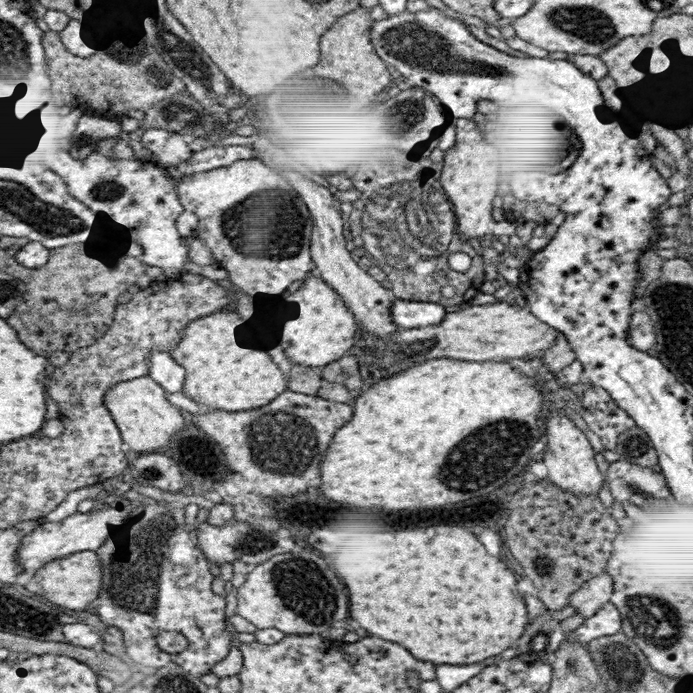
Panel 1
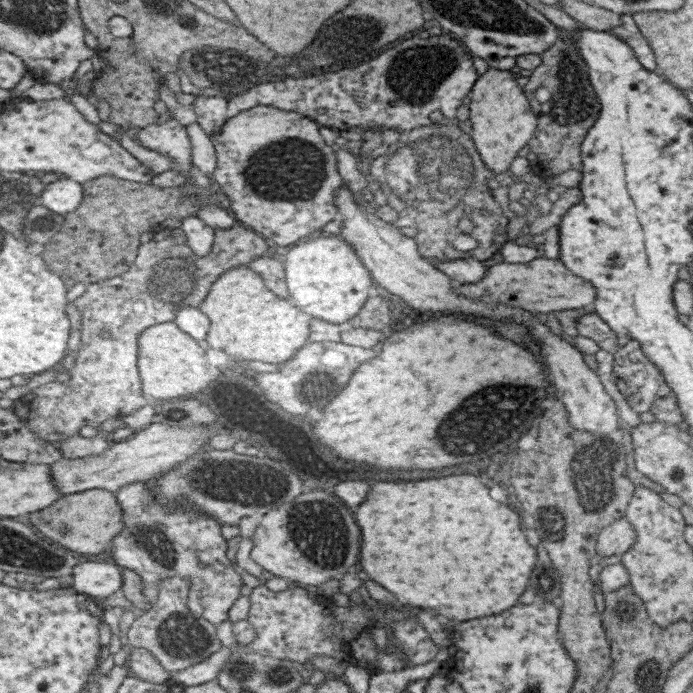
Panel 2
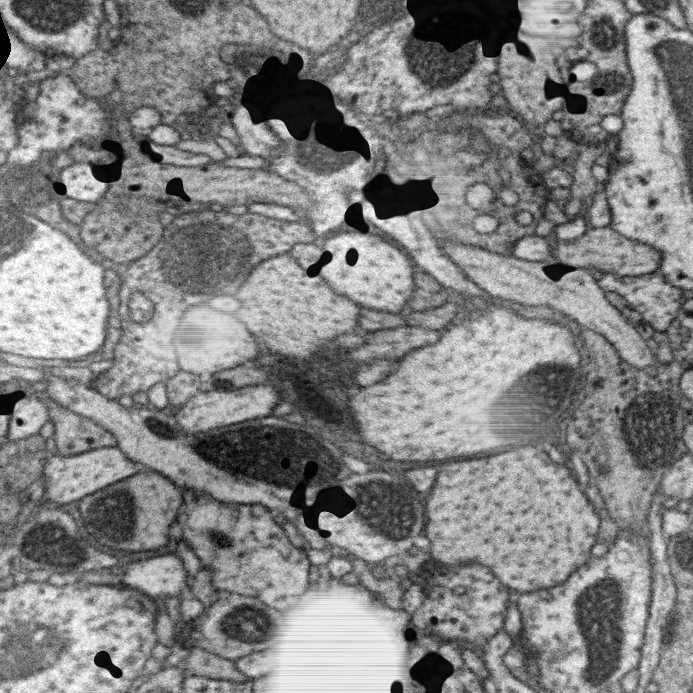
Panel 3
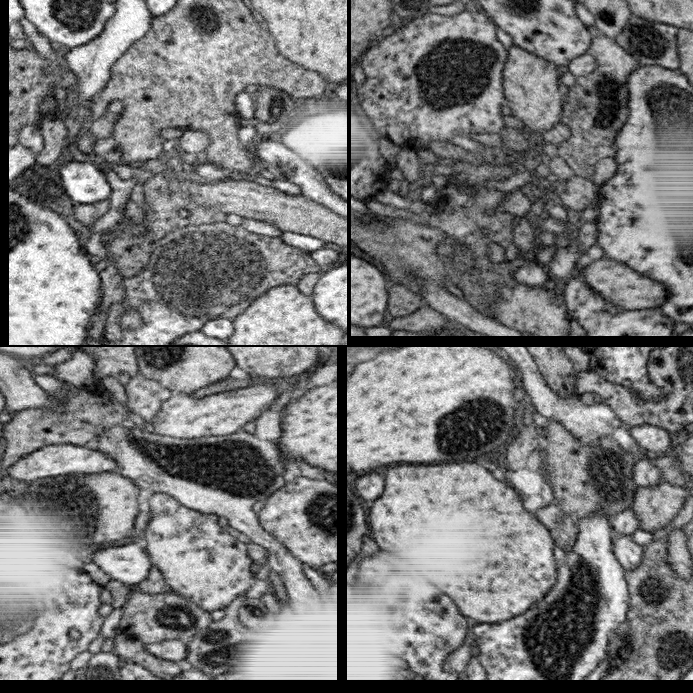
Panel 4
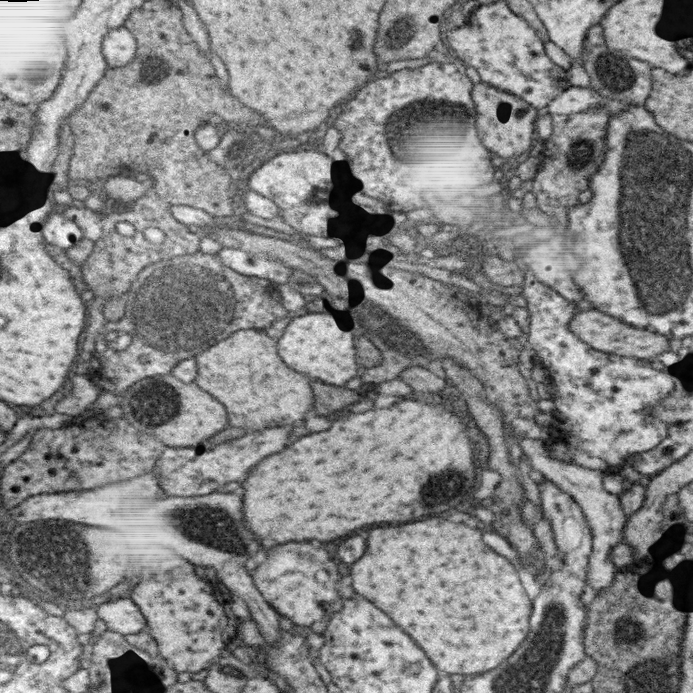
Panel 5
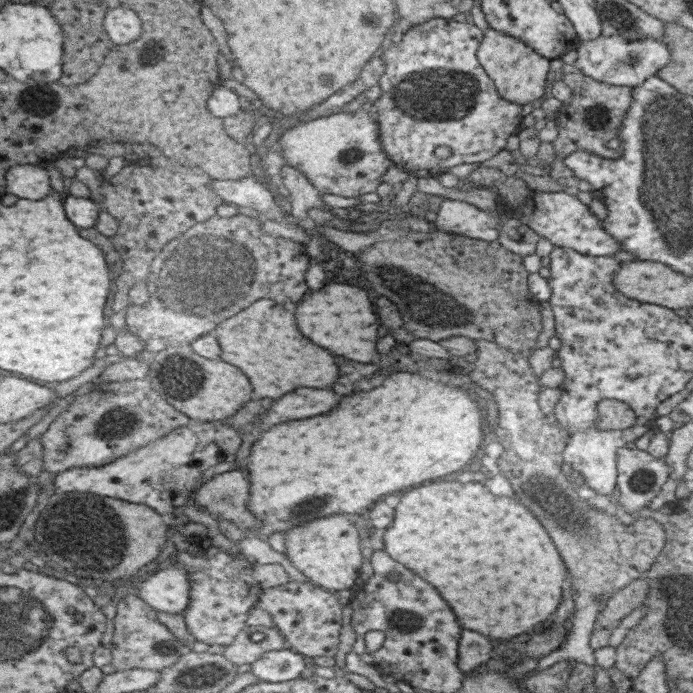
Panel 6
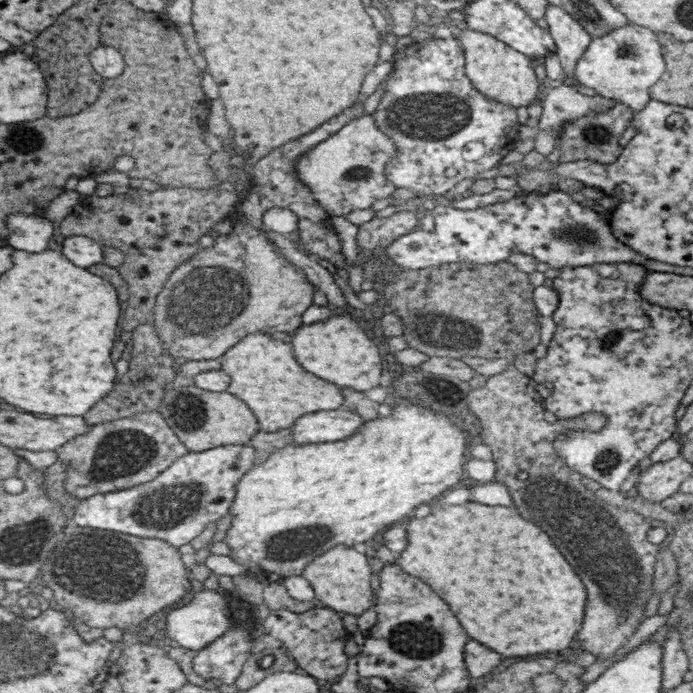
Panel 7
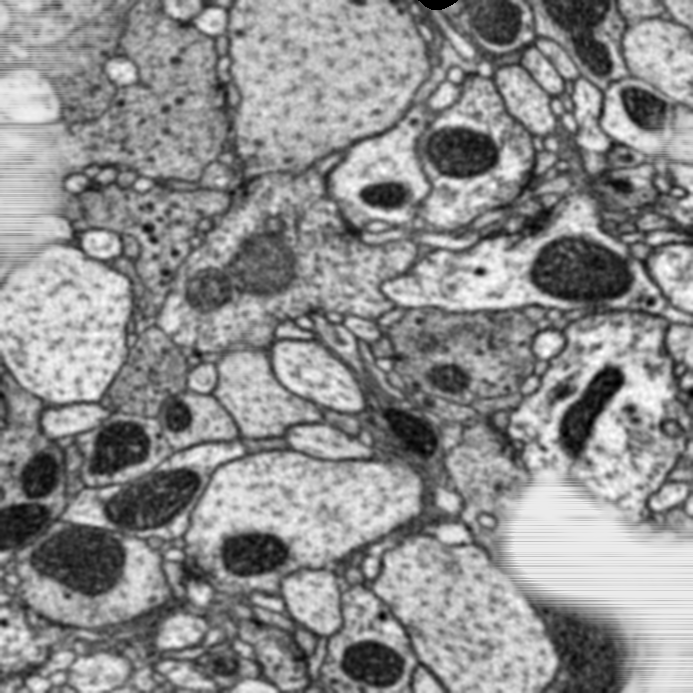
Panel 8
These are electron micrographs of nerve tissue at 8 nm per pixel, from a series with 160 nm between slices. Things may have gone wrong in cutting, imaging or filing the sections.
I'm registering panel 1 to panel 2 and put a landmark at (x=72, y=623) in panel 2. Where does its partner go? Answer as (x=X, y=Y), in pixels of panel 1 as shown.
(x=72, y=684)

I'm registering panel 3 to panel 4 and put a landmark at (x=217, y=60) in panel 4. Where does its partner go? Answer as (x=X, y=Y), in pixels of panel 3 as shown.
(x=206, y=55)

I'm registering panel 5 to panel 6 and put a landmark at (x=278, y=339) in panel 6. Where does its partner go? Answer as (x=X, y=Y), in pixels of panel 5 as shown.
(x=262, y=373)

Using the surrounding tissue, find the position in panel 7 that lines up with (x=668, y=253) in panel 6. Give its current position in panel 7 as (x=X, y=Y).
(x=660, y=260)

